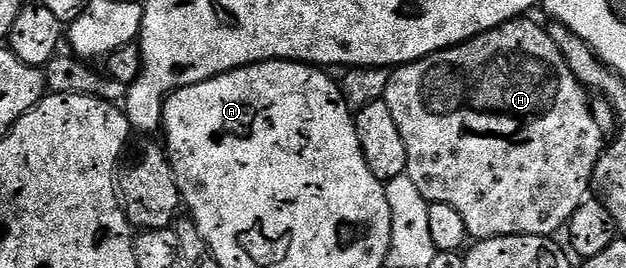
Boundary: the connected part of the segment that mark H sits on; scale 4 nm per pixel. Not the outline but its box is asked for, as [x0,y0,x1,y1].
[382,18,605,242]

